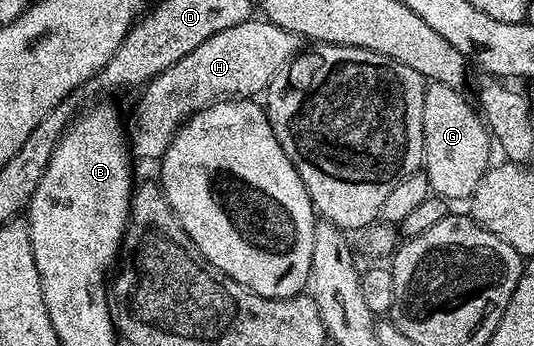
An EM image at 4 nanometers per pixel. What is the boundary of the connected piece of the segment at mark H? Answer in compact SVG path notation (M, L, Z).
M252 17L249 22L242 22L233 28L225 28L225 32L217 32L205 40L189 56L177 60L169 68L165 68L156 78L151 79L142 87L139 99L131 110L131 119L125 122L125 133L129 139L129 150L136 159L155 158L162 159L163 153L169 148L173 136L180 126L195 113L196 110L204 110L216 100L230 98L232 96L255 96L255 93L266 91L267 86L277 76L279 70L284 69L287 63L300 53L301 38L298 34L289 32L277 24L268 22L262 17Z

